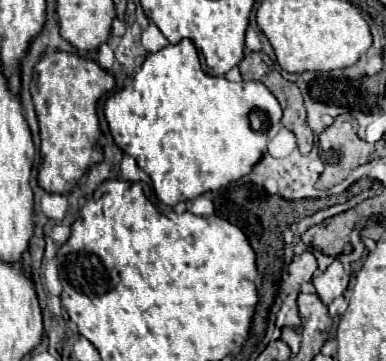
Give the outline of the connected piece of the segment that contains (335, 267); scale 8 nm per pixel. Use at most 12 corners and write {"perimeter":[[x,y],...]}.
{"perimeter":[[340,261],[313,277],[319,299],[329,305],[349,285]]}

